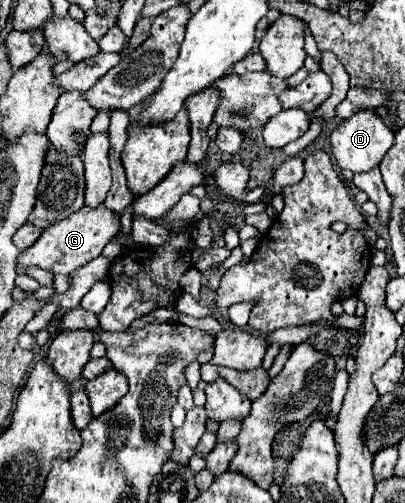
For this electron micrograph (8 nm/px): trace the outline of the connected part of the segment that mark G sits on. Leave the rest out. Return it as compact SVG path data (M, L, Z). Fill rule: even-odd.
M103 204L99 208L83 206L69 218L47 226L43 230L43 234L39 236L39 240L33 246L29 246L25 252L19 254L17 268L23 270L29 266L37 266L37 268L49 270L53 274L73 274L77 268L85 266L93 258L101 256L101 250L113 238L113 234L117 234L117 230L119 230L117 216L111 210L107 210Z

